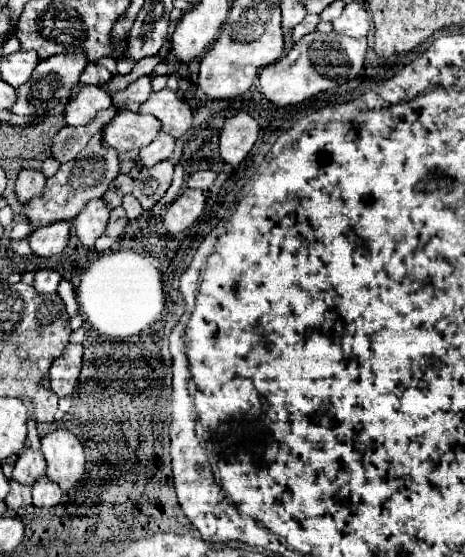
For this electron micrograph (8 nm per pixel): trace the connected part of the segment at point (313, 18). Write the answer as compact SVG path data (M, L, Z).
M308 14L308 16L294 28L294 32L292 32L294 40L298 40L300 36L304 36L304 34L308 34L308 32L314 32L318 22L320 22L320 16L318 16L318 14Z

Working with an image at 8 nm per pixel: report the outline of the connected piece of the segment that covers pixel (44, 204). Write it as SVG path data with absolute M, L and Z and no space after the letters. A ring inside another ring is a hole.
M86 146L78 154L78 158L74 158L70 164L62 164L58 172L52 178L48 178L44 194L26 202L22 208L22 214L30 220L32 230L60 222L60 220L76 218L84 210L86 202L104 196L110 182L120 174L118 164L118 154L112 148L104 150L102 146Z

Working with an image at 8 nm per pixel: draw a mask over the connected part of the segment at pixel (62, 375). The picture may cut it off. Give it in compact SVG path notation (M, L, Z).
M68 344L62 352L60 358L56 358L52 362L52 368L48 372L50 378L50 388L62 398L72 394L78 374L80 374L80 366L83 361L83 345Z

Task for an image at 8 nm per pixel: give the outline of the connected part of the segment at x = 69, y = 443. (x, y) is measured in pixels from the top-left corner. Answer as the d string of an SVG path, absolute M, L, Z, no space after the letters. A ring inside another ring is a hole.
M58 428L46 434L40 444L48 462L46 474L56 480L64 492L78 484L86 466L82 442L70 430Z

